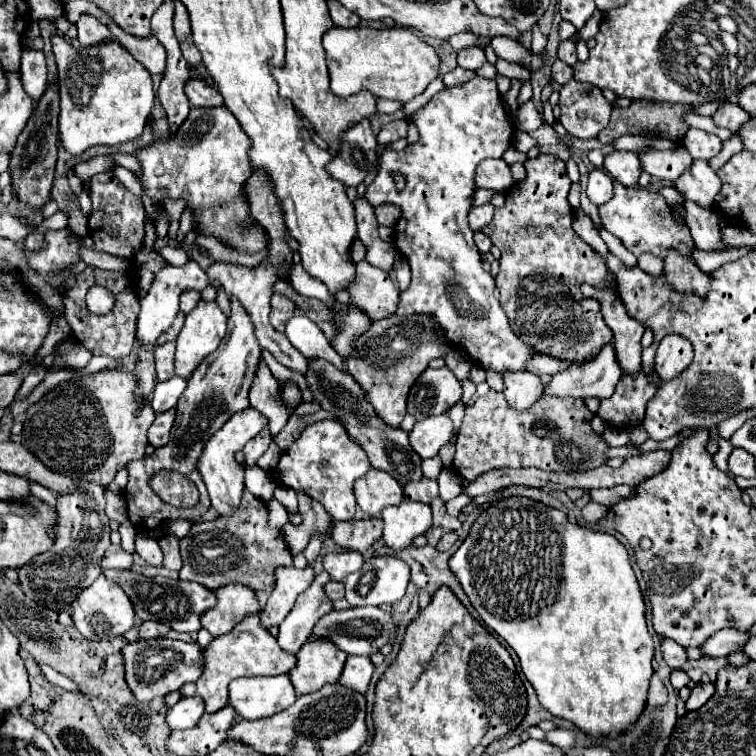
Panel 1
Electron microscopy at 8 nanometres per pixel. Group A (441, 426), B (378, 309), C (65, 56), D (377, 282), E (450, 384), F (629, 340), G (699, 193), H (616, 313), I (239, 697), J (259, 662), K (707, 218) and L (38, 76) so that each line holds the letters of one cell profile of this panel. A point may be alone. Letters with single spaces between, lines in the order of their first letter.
A
B D
C
E
F H
G
I
J
K
L

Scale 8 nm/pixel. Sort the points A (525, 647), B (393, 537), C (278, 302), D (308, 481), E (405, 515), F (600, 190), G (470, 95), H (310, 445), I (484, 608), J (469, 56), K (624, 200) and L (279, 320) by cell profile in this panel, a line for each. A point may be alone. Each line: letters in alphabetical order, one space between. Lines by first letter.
A I
B E
C L
D H
F
G
J
K

